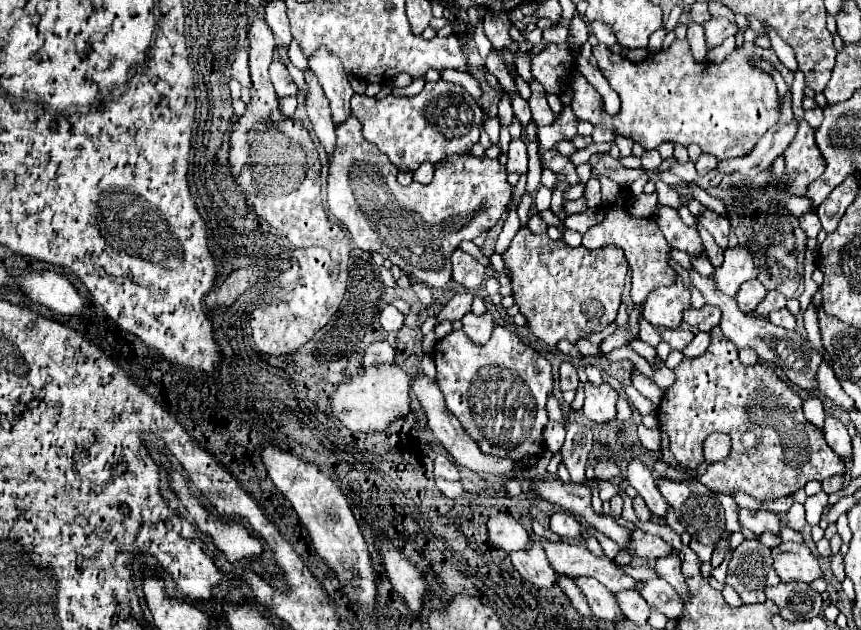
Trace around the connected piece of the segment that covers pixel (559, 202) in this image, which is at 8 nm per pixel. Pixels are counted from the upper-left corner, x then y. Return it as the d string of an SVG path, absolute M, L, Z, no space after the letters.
M558 176L558 180L560 180L560 184L556 186L556 190L554 190L554 196L552 196L552 212L558 216L558 220L564 224L564 220L566 220L566 212L564 212L564 200L562 200L562 192L564 192L564 188L568 186L568 182L566 182L566 178L564 176Z

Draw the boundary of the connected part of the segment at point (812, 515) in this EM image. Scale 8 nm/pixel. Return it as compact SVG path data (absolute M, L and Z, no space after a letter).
M818 492L816 496L810 496L806 500L806 520L810 526L816 526L820 522L820 516L822 516L822 510L824 506L828 504L828 494L826 492Z

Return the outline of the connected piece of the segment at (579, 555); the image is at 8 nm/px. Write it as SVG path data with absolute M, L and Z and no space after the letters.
M542 542L542 548L546 550L550 566L560 574L568 578L576 576L592 576L598 582L602 582L606 588L610 588L614 594L622 590L634 590L634 578L626 576L620 566L614 564L614 560L604 556L594 556L586 544L576 542Z

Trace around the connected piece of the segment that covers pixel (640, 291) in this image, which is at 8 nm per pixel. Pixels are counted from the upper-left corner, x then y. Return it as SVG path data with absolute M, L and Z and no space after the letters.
M622 194L618 198L616 204L612 204L608 210L606 210L606 220L594 228L590 228L586 234L584 234L584 240L582 244L586 248L602 248L602 246L618 246L624 250L626 254L626 260L630 264L630 270L632 270L632 300L634 304L640 304L646 300L646 296L658 288L658 286L668 286L672 284L674 280L674 270L670 268L668 264L668 256L670 256L670 246L666 244L664 240L664 234L662 230L656 226L656 222L652 218L644 218L644 220L636 220L632 218L626 208L622 206L622 200L626 196Z

